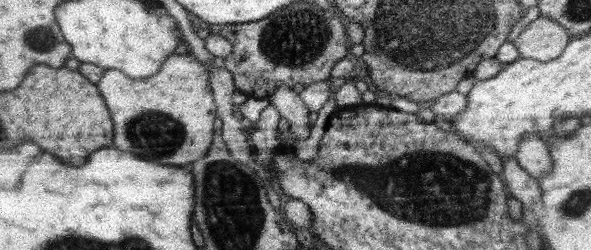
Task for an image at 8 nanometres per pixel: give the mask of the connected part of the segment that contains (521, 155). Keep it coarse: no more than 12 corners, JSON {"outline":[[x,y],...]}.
{"outline":[[525,133],[515,158],[528,175],[551,171],[549,149],[538,133]]}

